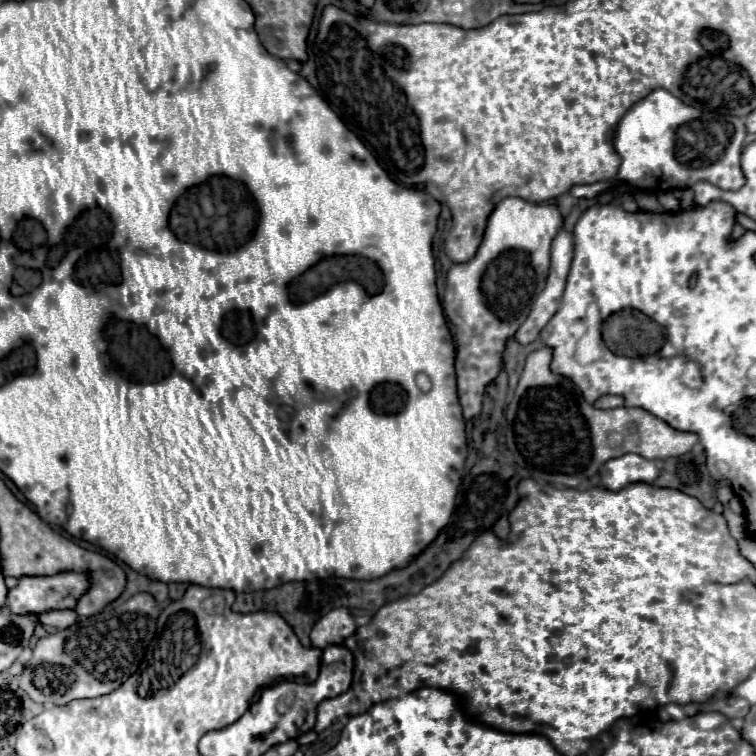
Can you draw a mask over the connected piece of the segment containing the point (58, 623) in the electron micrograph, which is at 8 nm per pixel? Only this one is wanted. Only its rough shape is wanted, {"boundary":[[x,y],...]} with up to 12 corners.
{"boundary":[[42,612],[40,624],[68,628],[76,612]]}

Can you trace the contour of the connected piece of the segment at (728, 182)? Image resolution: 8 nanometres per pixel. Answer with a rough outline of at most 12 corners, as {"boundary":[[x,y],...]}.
{"boundary":[[656,88],[618,124],[618,178],[650,192],[746,182],[744,118]]}

